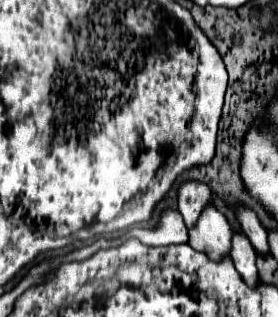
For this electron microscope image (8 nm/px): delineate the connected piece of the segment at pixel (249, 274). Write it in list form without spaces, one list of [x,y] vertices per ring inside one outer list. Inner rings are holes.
[[[233,232],[231,260],[237,268],[237,272],[243,276],[243,280],[249,286],[255,286],[259,282],[259,274],[257,274],[257,266],[255,266],[255,248],[251,246],[249,238],[241,232]]]

